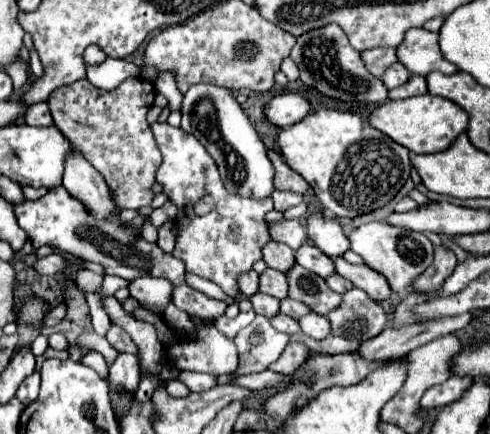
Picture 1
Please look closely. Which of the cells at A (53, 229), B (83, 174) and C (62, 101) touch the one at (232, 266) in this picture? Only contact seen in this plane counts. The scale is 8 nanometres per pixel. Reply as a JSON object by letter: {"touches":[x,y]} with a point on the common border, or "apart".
{"A":{"touches":[179,260]},"B":"apart","C":{"touches":[158,149]}}

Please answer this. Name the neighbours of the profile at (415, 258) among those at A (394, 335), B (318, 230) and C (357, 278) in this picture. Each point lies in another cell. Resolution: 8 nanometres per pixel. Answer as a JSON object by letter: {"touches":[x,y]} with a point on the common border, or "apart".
{"A":"apart","B":{"touches":[349,242]},"C":{"touches":[381,274]}}

